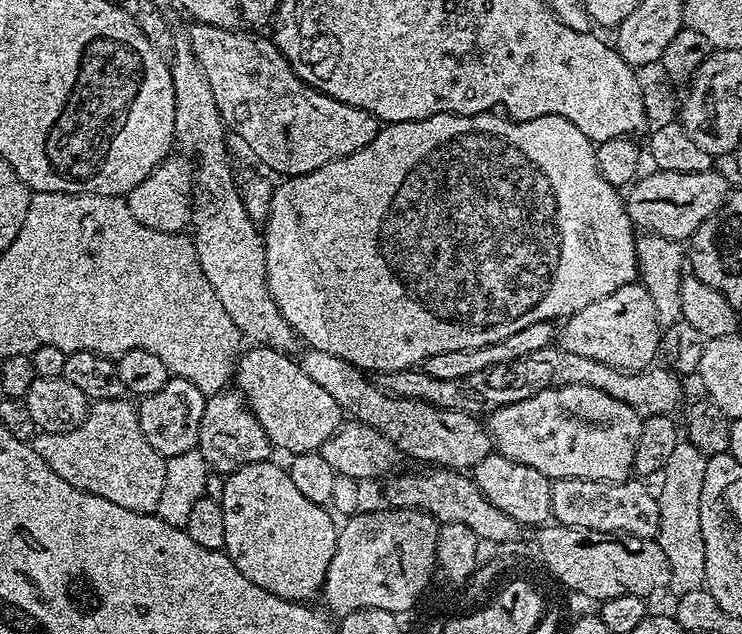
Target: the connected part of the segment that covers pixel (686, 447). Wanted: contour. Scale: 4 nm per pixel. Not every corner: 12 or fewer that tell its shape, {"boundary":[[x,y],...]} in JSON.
{"boundary":[[678,442],[666,462],[655,539],[671,587],[705,583],[700,499],[708,457]]}

